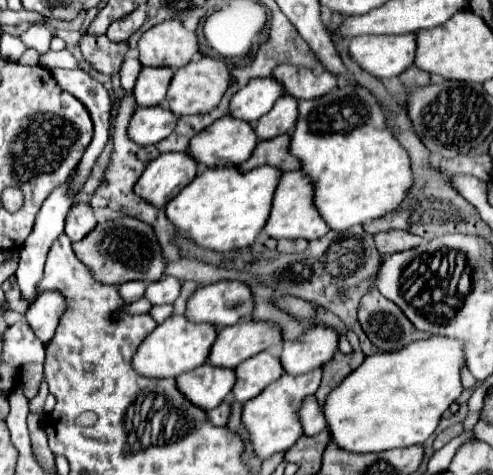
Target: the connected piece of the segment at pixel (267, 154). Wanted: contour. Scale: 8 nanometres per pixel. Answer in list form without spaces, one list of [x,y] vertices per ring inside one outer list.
[[[282,134],[276,136],[272,140],[262,140],[258,142],[256,150],[252,152],[252,156],[240,166],[242,172],[248,172],[256,166],[262,164],[270,164],[270,166],[278,166],[282,168],[282,172],[290,172],[290,170],[298,170],[302,164],[296,156],[290,154],[290,134]]]

